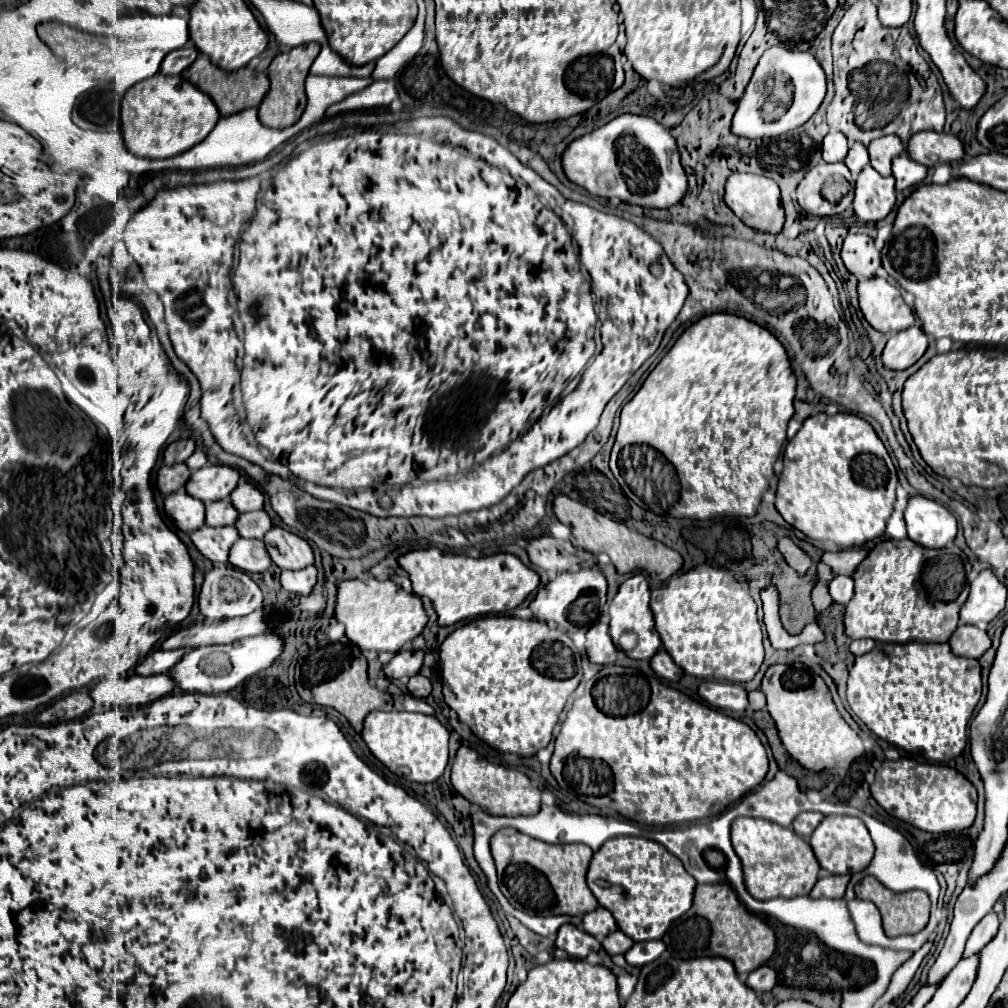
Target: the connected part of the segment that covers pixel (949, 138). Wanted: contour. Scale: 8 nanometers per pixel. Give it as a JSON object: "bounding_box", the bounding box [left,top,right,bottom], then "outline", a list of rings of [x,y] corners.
{"bounding_box":[908,132,966,168],"outline":[[[918,132],[908,142],[908,152],[912,152],[916,162],[926,164],[928,168],[934,168],[936,164],[956,164],[966,156],[962,140],[944,132]]]}

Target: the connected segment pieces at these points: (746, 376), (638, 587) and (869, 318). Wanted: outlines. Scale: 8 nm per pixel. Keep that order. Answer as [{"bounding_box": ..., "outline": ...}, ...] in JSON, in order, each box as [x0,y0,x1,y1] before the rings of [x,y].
[{"bounding_box":[610,314,796,520],"outline":[[[708,314],[704,318],[700,318],[698,322],[694,322],[672,346],[672,350],[660,360],[660,364],[650,372],[650,376],[644,380],[642,388],[634,394],[634,398],[630,402],[624,404],[622,414],[620,414],[620,426],[618,426],[618,434],[616,434],[616,444],[612,448],[612,456],[610,456],[610,470],[612,474],[618,478],[620,476],[620,456],[622,454],[630,454],[632,460],[632,452],[626,450],[636,450],[640,448],[644,454],[644,448],[648,450],[658,450],[676,470],[676,476],[680,480],[680,494],[678,500],[672,502],[670,508],[670,496],[668,492],[664,494],[664,482],[658,482],[658,488],[662,494],[656,494],[656,498],[652,496],[652,504],[654,504],[654,512],[664,514],[664,516],[672,516],[672,518],[690,518],[690,520],[710,520],[710,518],[720,518],[720,516],[754,516],[756,508],[762,500],[762,494],[768,490],[768,482],[774,476],[774,462],[780,456],[782,444],[786,440],[786,424],[794,414],[792,408],[792,400],[794,400],[794,390],[796,390],[796,376],[790,368],[790,360],[788,354],[784,350],[784,346],[762,326],[758,326],[756,322],[750,322],[742,316],[734,316],[734,314]]]},{"bounding_box":[608,574,662,660],"outline":[[[634,574],[626,582],[622,582],[622,586],[618,588],[618,594],[614,596],[614,600],[610,604],[610,610],[608,610],[608,614],[610,614],[610,636],[612,636],[612,642],[616,644],[616,648],[622,648],[620,646],[620,636],[630,634],[630,632],[636,634],[638,642],[626,654],[630,658],[638,658],[638,660],[652,658],[660,650],[660,646],[662,646],[662,640],[660,640],[660,636],[658,636],[656,628],[654,628],[654,616],[650,612],[648,602],[650,602],[650,586],[648,586],[648,582],[646,582],[646,578],[642,574]]]},{"bounding_box":[858,278,914,332],"outline":[[[886,278],[860,280],[858,304],[866,322],[878,332],[900,332],[914,324],[912,310],[904,304],[898,288]]]}]

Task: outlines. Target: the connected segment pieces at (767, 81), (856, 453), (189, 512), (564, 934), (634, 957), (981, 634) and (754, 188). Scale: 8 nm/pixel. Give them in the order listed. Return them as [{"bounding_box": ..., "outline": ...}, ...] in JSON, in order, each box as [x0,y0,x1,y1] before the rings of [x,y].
[{"bounding_box":[732,46,826,138],"outline":[[[772,46],[762,54],[754,76],[742,100],[738,102],[732,132],[740,132],[740,136],[746,138],[786,134],[806,124],[822,104],[824,96],[826,76],[816,58],[812,58],[808,52],[792,52],[780,46]]]},{"bounding_box":[776,414,896,548],"outline":[[[818,414],[804,420],[784,450],[776,510],[812,540],[832,540],[842,548],[880,538],[896,500],[896,468],[874,428],[856,414]]]},{"bounding_box":[164,490,204,532],"outline":[[[184,490],[166,496],[164,512],[182,532],[194,532],[204,526],[204,504],[188,496]]]},{"bounding_box":[556,924,600,958],"outline":[[[564,924],[560,930],[558,930],[558,936],[556,936],[556,946],[566,950],[570,956],[578,956],[578,958],[586,958],[590,952],[594,950],[600,950],[600,942],[586,934],[584,930],[576,928],[574,924]]]},{"bounding_box":[626,940,666,966],"outline":[[[648,940],[648,942],[636,942],[626,954],[626,962],[630,966],[644,966],[648,962],[654,962],[662,952],[666,950],[662,940]]]},{"bounding_box":[948,624,990,658],"outline":[[[960,624],[956,628],[956,632],[950,636],[948,640],[952,652],[956,656],[964,656],[964,658],[980,658],[988,648],[990,648],[990,638],[984,630],[976,628],[976,626],[964,626]]]},{"bounding_box":[726,174,784,234],"outline":[[[732,174],[726,186],[726,204],[730,210],[750,228],[760,230],[760,232],[770,232],[778,234],[784,226],[784,208],[780,202],[780,188],[774,180],[758,174]]]}]

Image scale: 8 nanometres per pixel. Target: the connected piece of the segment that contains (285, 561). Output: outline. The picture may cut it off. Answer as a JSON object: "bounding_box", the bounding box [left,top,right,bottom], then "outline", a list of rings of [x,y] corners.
{"bounding_box":[264,528,314,570],"outline":[[[272,528],[264,536],[264,544],[272,564],[282,570],[300,570],[314,564],[314,552],[308,542],[284,528]]]}

